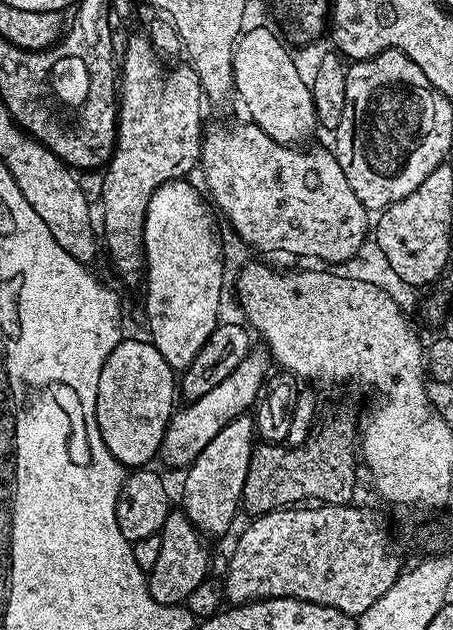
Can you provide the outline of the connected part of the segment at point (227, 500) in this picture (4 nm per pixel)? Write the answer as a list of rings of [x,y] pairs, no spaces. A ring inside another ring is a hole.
[[[248,414],[241,415],[225,425],[203,452],[199,453],[199,457],[186,468],[181,509],[204,536],[225,534],[239,512],[256,437],[254,418]]]

